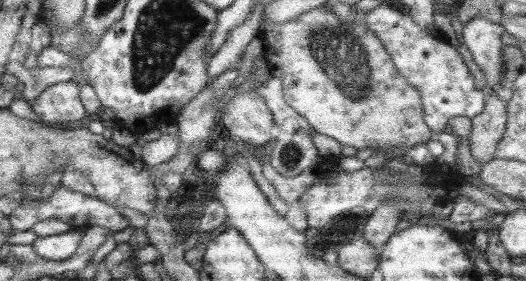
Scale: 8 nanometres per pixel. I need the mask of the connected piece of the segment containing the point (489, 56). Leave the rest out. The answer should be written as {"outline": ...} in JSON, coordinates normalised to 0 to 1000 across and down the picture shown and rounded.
{"outline":[[[901,60],[878,93],[878,153],[894,189],[897,217],[913,238],[924,299],[935,310],[951,302],[954,256],[954,153],[951,132],[958,100],[935,85],[916,60]]]}

